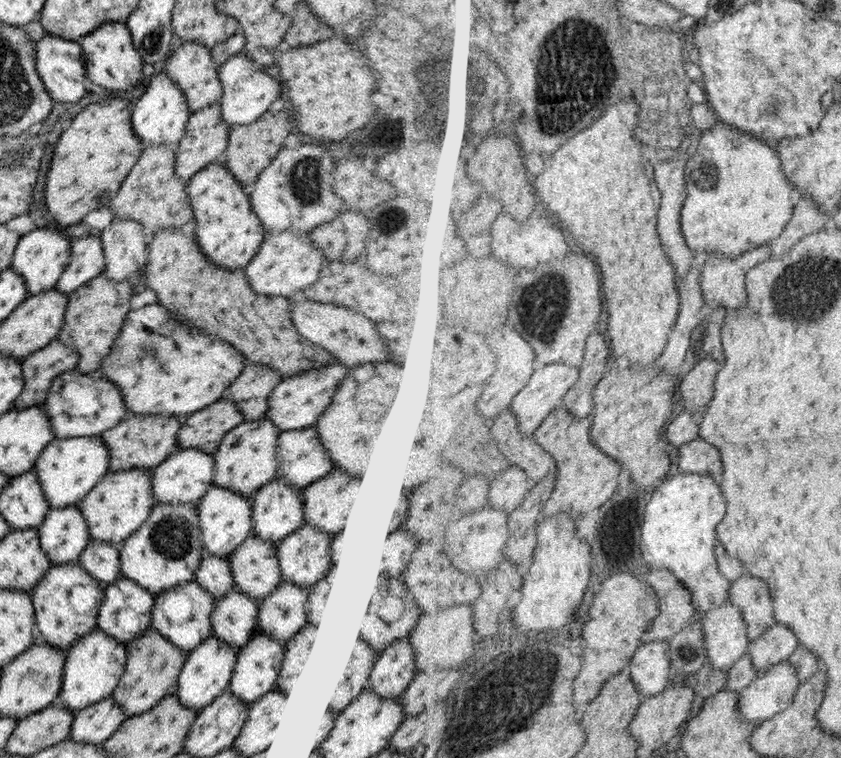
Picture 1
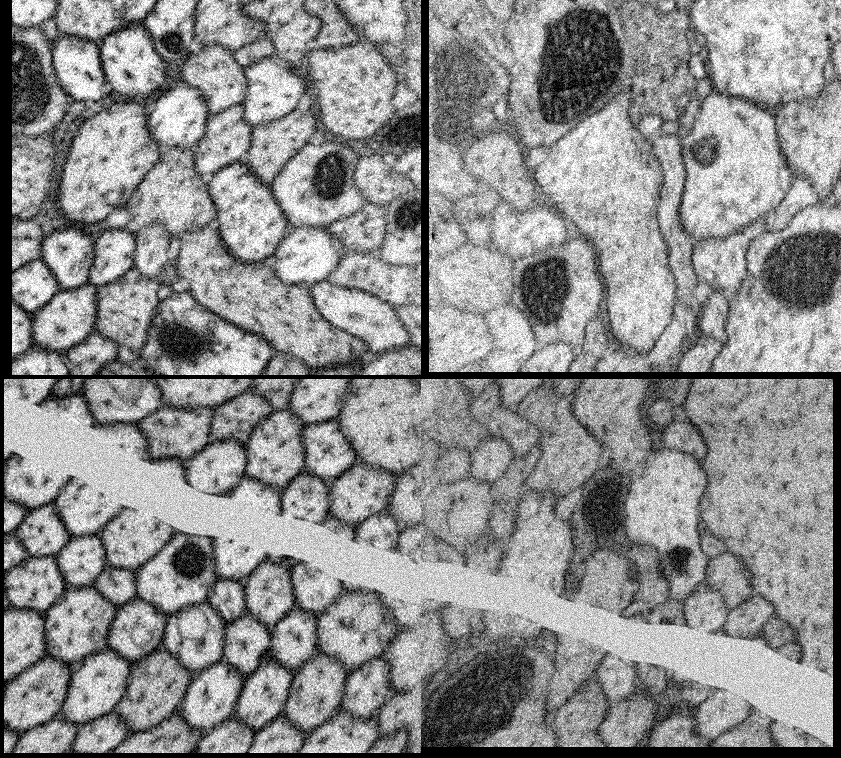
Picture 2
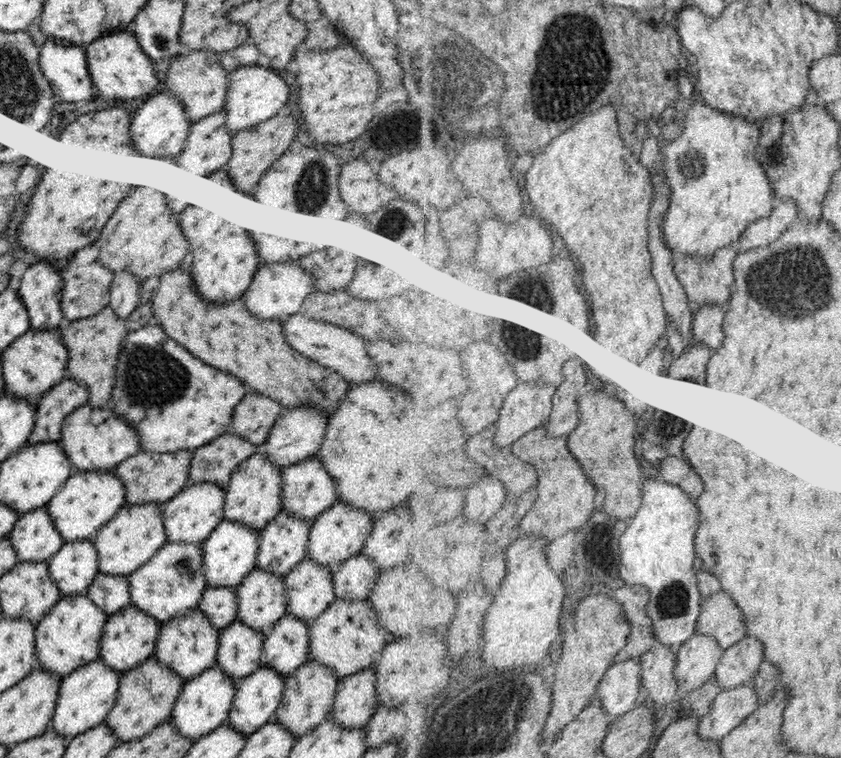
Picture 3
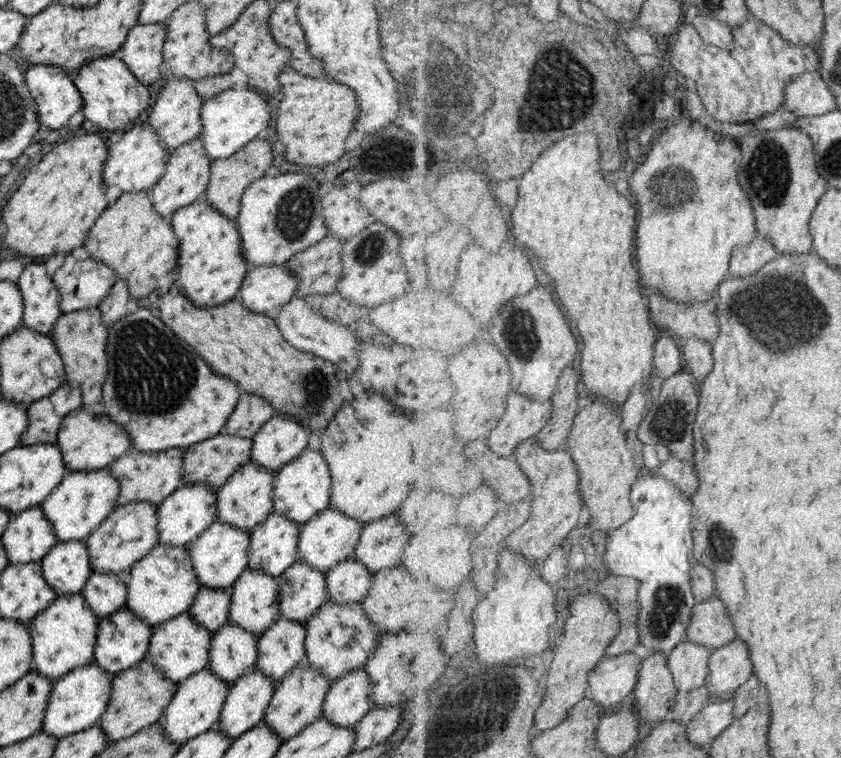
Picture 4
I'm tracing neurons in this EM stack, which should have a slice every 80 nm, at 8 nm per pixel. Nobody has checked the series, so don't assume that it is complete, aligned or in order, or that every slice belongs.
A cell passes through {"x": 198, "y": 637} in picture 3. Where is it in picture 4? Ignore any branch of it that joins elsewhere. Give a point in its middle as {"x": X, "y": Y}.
{"x": 180, "y": 647}

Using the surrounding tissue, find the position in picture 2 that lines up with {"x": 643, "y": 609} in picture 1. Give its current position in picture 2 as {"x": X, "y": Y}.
{"x": 630, "y": 580}

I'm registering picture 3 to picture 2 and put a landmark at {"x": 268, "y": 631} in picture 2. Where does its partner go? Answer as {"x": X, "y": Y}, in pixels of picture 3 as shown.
{"x": 267, "y": 630}

